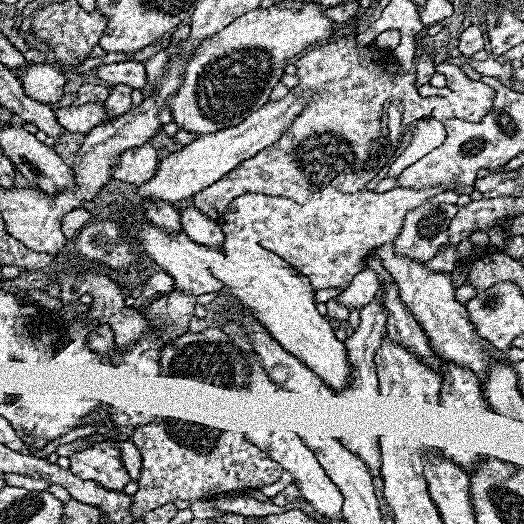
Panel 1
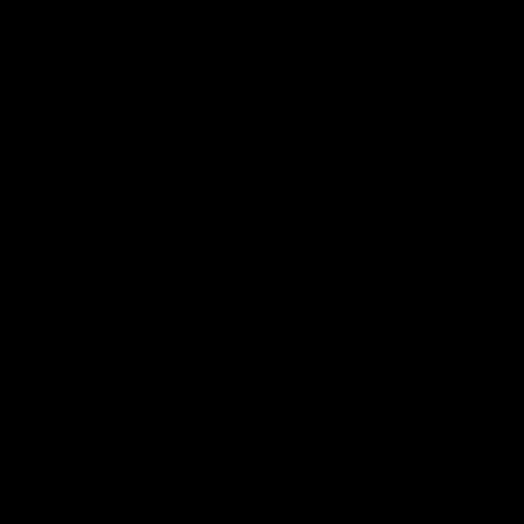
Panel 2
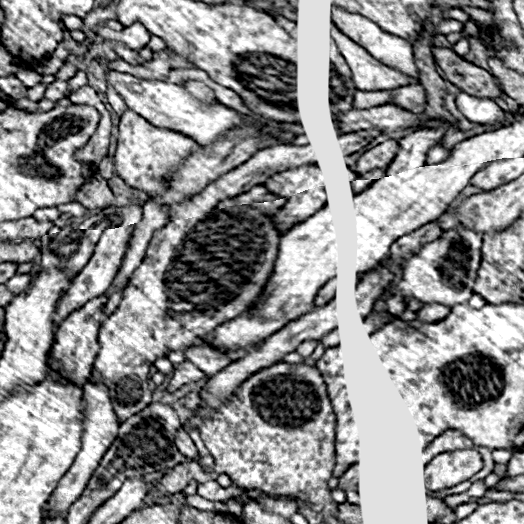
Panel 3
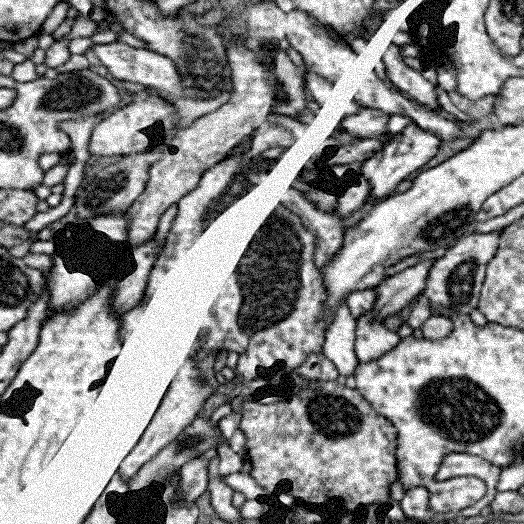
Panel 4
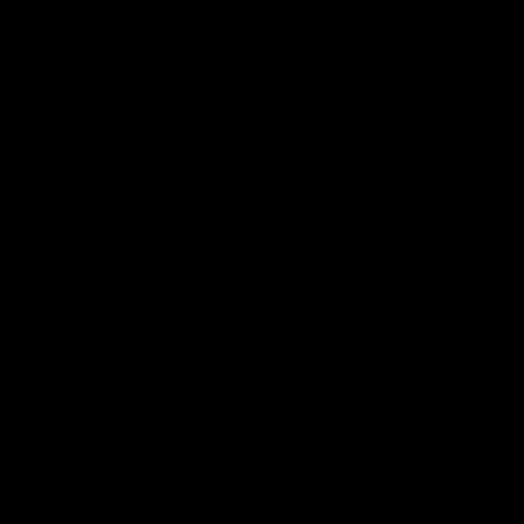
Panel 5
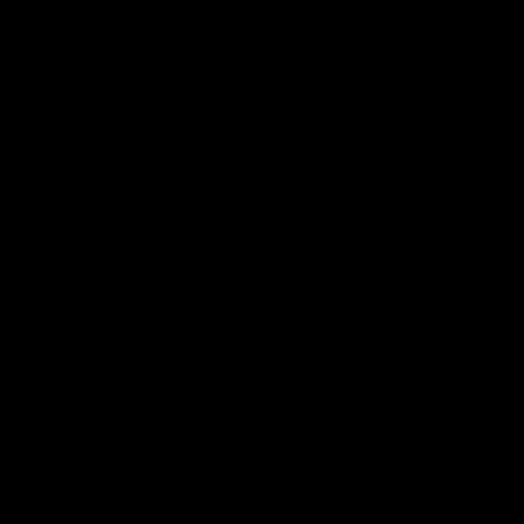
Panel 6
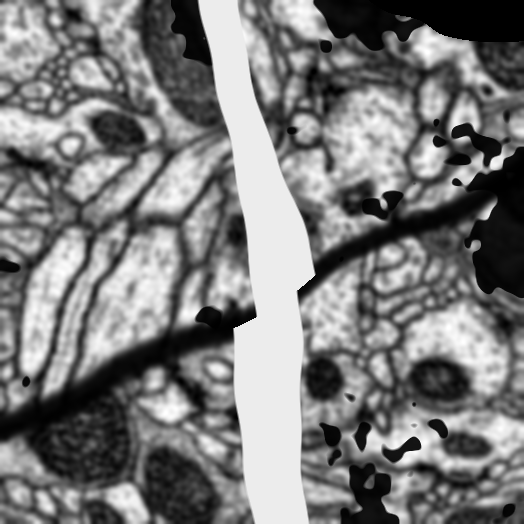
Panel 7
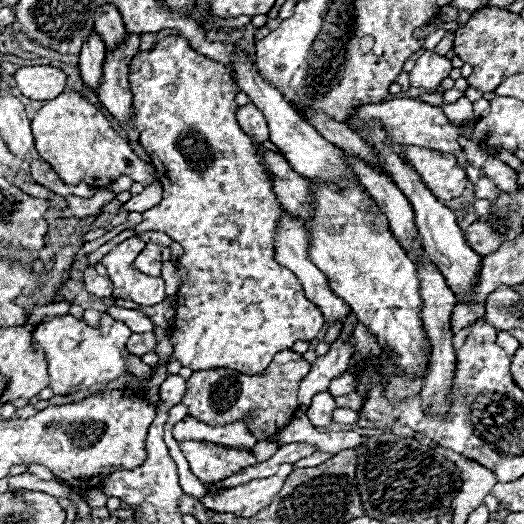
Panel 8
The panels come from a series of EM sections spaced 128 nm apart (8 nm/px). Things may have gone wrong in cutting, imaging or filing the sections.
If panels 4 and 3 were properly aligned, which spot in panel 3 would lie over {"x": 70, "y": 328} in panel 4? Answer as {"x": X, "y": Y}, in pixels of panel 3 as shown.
{"x": 38, "y": 367}

